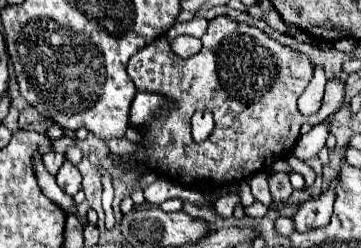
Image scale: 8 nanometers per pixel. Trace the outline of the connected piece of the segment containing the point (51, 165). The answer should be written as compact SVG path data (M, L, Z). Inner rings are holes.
M50 152L50 156L44 156L44 158L42 158L42 162L44 162L46 170L48 170L52 176L56 176L56 174L58 174L58 170L60 170L60 166L62 166L62 162L64 162L64 154Z

